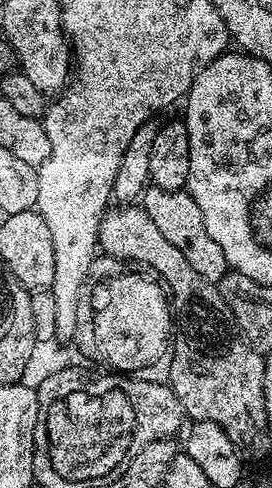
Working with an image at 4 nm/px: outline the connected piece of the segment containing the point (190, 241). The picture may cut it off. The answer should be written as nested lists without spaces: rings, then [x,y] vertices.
[[[150,185],[143,194],[143,208],[151,220],[159,227],[159,232],[163,232],[166,240],[171,240],[183,256],[187,256],[187,264],[203,276],[203,280],[217,284],[221,277],[228,274],[231,267],[227,256],[223,256],[223,248],[211,240],[207,233],[207,224],[203,224],[203,212],[199,212],[199,204],[189,194],[188,189],[183,190],[160,190],[158,186]]]

